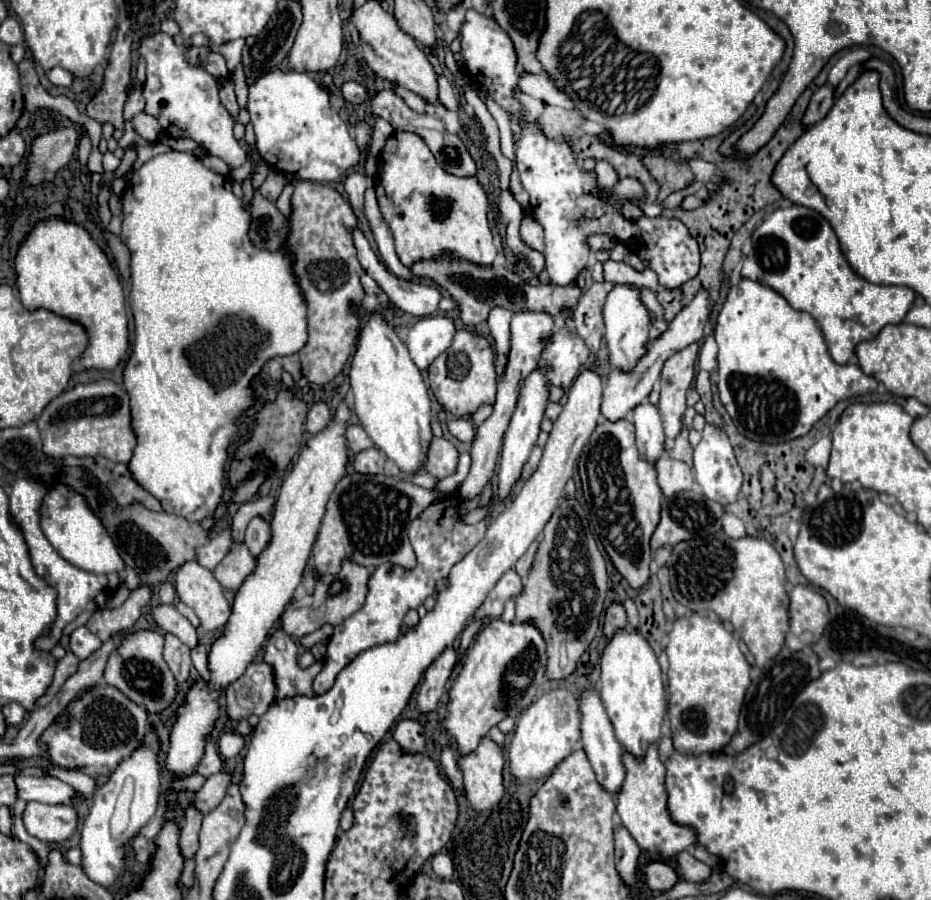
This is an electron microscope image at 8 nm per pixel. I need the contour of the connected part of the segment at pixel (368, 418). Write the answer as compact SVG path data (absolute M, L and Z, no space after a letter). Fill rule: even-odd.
M369 314L359 334L359 346L349 372L353 390L353 410L363 430L403 474L411 476L425 466L427 450L433 440L431 400L421 372L413 366L405 344L379 314Z

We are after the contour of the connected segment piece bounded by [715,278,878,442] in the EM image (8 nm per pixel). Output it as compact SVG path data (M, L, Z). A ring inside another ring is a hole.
M743 278L731 286L715 322L719 346L719 396L741 434L757 442L785 442L805 436L839 400L853 398L878 388L873 376L865 376L856 363L835 364L827 352L823 332L807 312L799 312L769 286Z

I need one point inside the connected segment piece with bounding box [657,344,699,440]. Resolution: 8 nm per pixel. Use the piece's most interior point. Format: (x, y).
(678, 372)

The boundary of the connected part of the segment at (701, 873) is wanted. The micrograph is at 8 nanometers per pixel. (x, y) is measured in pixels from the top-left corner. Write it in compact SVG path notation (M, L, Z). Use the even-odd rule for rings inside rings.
M681 852L677 856L677 870L687 882L703 882L711 876L711 866L695 860L691 852Z

